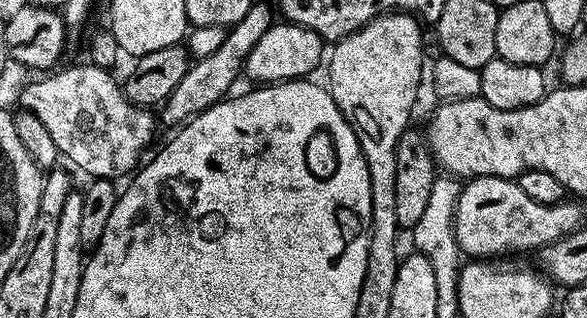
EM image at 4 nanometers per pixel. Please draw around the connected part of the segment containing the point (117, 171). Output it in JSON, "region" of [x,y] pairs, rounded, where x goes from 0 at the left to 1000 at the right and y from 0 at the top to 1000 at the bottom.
{"region":[[[140,192],[133,211],[109,211],[106,208],[95,230],[65,245],[70,248],[65,261],[46,264],[36,286],[34,333],[41,346],[60,355],[60,368],[73,381],[73,393],[94,440],[99,478],[109,497],[112,487],[135,535],[147,538],[147,553],[199,569],[204,566],[204,550],[218,553],[232,541],[242,509],[240,484],[252,469],[254,447],[267,412],[267,387],[261,377],[262,352],[252,336],[239,336],[225,324],[213,302],[208,264],[201,252],[198,261],[186,239],[191,233],[181,214],[160,211],[150,192]]]}

